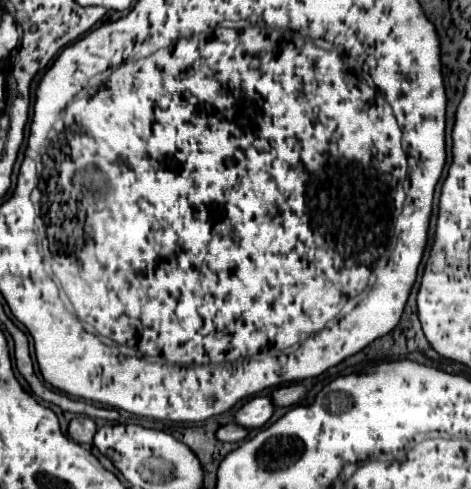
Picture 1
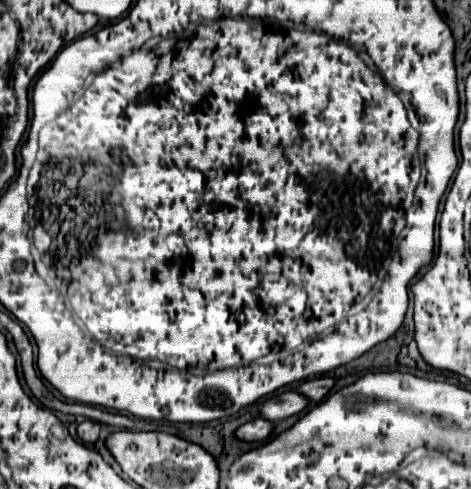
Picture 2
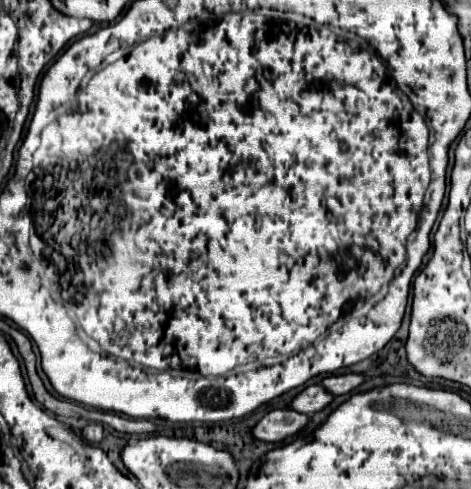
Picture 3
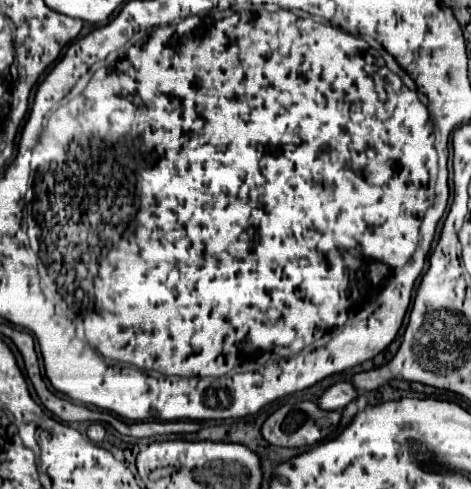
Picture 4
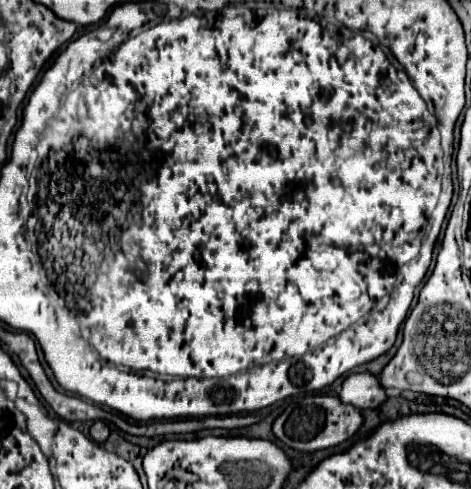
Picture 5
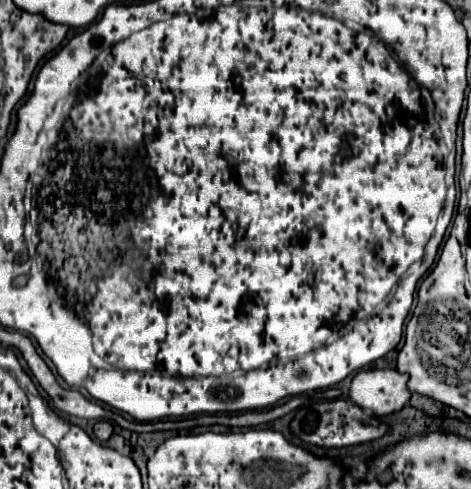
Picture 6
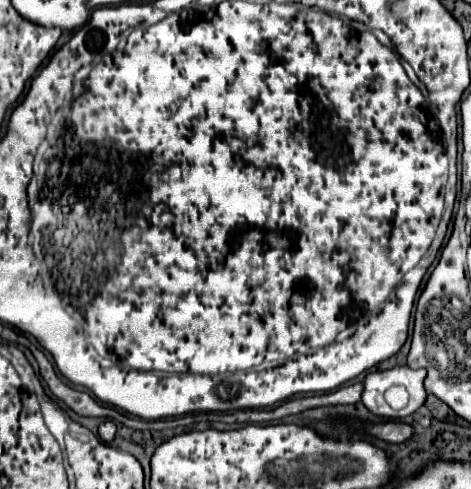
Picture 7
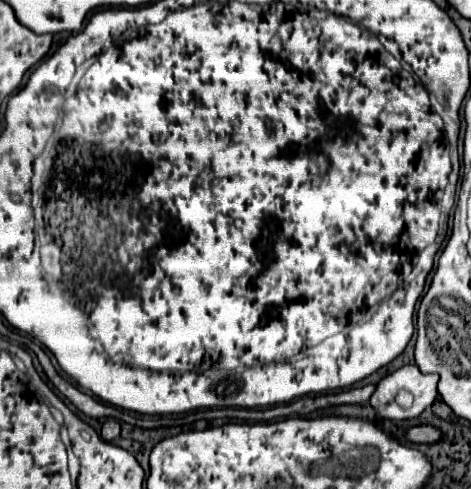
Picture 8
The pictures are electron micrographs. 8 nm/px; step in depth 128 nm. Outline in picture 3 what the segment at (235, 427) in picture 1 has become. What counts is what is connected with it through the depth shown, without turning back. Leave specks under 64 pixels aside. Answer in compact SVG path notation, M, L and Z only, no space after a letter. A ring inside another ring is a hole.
M284 408L284 410L272 410L268 412L256 426L254 436L264 442L282 442L286 438L294 438L304 426L308 424L308 416Z

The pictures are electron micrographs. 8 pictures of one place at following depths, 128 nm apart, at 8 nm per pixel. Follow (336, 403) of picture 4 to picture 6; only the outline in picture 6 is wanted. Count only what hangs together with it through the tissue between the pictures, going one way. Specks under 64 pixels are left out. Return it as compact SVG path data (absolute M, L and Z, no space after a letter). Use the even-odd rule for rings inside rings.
M398 370L358 372L350 384L348 398L374 416L388 416L400 412L410 402L408 378L408 374Z

